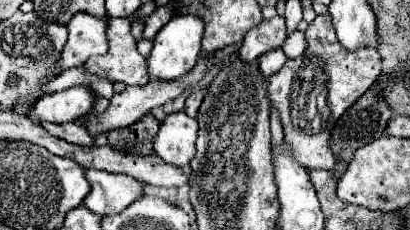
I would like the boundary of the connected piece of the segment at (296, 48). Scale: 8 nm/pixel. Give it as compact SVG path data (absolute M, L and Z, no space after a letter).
M292 31L286 39L286 43L282 45L282 51L286 53L286 57L294 59L294 57L302 57L306 49L306 39L304 39L304 33L302 31Z

